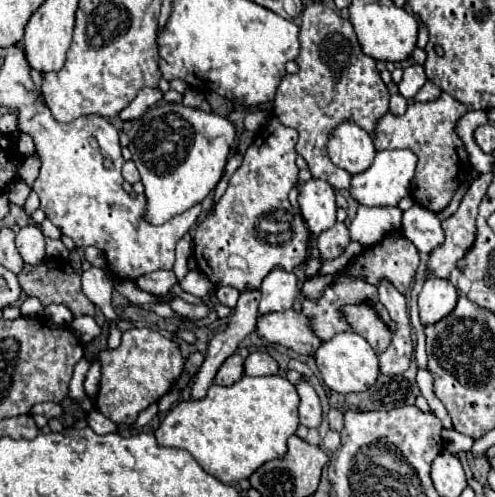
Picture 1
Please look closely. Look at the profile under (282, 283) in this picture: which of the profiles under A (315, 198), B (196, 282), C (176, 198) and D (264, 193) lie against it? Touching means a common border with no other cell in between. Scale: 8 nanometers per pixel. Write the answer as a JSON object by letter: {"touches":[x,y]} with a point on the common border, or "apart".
{"A":"apart","B":"apart","C":"apart","D":{"touches":[272,269]}}

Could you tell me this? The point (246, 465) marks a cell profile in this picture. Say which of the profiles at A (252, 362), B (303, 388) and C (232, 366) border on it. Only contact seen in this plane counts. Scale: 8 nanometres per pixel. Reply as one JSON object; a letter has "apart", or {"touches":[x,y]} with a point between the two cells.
{"A":{"touches":[260,375]},"B":{"touches":[298,403]},"C":{"touches":[228,385]}}

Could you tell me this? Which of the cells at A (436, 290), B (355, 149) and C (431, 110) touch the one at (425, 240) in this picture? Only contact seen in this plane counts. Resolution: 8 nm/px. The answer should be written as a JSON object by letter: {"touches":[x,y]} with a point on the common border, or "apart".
{"A":"apart","B":"apart","C":{"touches":[424,207]}}

